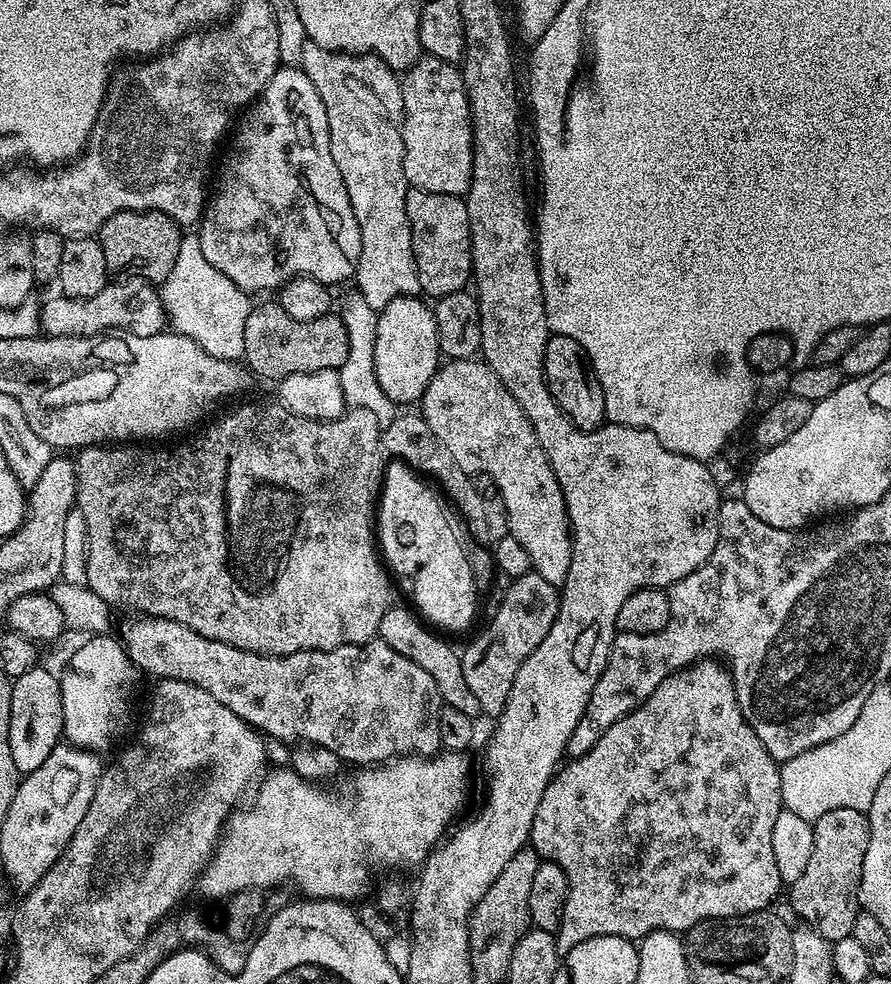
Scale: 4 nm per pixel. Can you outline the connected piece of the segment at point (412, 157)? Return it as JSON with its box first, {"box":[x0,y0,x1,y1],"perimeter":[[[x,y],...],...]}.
{"box":[400,54,472,197],"perimeter":[[[424,54],[403,73],[404,123],[400,133],[404,139],[404,173],[409,185],[434,194],[463,197],[472,181],[472,115],[464,89],[464,73],[456,64]]]}

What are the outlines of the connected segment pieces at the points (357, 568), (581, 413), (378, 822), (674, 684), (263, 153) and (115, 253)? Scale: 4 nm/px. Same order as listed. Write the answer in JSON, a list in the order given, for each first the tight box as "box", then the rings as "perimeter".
[{"box":[75,399,393,656],"perimeter":[[[275,399],[268,400],[265,404],[240,404],[233,412],[228,412],[225,416],[220,416],[201,436],[196,436],[193,440],[188,440],[185,444],[176,444],[173,448],[148,448],[152,446],[89,446],[79,449],[75,457],[76,466],[76,503],[75,507],[86,518],[86,534],[88,535],[88,549],[86,550],[86,578],[88,579],[87,588],[98,598],[102,598],[109,606],[115,606],[117,609],[129,608],[129,613],[143,614],[146,616],[157,616],[166,618],[174,622],[182,622],[182,626],[190,626],[190,630],[198,630],[211,640],[226,642],[230,646],[238,646],[242,650],[257,652],[263,656],[285,656],[295,652],[321,652],[330,650],[338,646],[347,644],[365,644],[367,640],[377,639],[382,622],[382,614],[393,607],[392,600],[392,580],[389,569],[378,551],[378,501],[384,483],[384,470],[386,467],[386,457],[380,448],[380,433],[382,431],[378,418],[374,418],[371,410],[362,410],[361,408],[348,408],[338,418],[333,420],[311,420],[302,418],[294,414],[289,408],[277,402]]]},{"box":[544,334,606,432],"perimeter":[[[555,334],[549,335],[544,351],[544,381],[548,383],[554,402],[578,426],[578,430],[592,432],[601,428],[606,422],[606,398],[598,378],[588,365],[588,356],[574,338],[566,338]]]},{"box":[198,750,468,902],"perimeter":[[[444,750],[431,758],[410,755],[397,758],[391,762],[385,762],[379,766],[364,766],[357,771],[360,773],[353,778],[348,792],[340,793],[327,792],[324,789],[327,787],[311,780],[304,780],[303,777],[299,776],[297,772],[293,772],[291,767],[288,766],[276,768],[272,773],[269,771],[259,781],[259,784],[261,783],[260,789],[257,790],[256,797],[252,800],[252,808],[242,809],[243,807],[241,807],[239,810],[233,811],[232,815],[228,817],[228,823],[222,833],[222,839],[217,843],[212,859],[208,861],[204,871],[200,874],[198,892],[200,888],[202,895],[209,896],[209,901],[220,902],[229,896],[233,896],[235,892],[241,892],[247,888],[272,890],[277,886],[284,886],[280,884],[293,884],[298,891],[304,892],[300,894],[308,898],[353,902],[352,900],[358,899],[367,890],[368,883],[372,880],[372,871],[375,868],[413,868],[413,870],[416,870],[427,860],[428,855],[440,843],[446,830],[453,827],[454,821],[461,815],[459,812],[464,808],[464,799],[468,796],[468,758],[465,753]]]},{"box":[528,659,784,952],"perimeter":[[[719,659],[698,660],[681,672],[670,674],[637,708],[622,719],[616,720],[594,742],[586,754],[569,759],[542,790],[542,800],[534,814],[532,829],[528,835],[530,847],[544,860],[553,860],[566,870],[568,893],[566,906],[562,910],[562,922],[554,933],[556,949],[561,952],[574,950],[578,942],[586,942],[599,936],[621,936],[639,942],[652,932],[675,932],[683,934],[703,920],[721,920],[731,916],[748,916],[751,912],[762,912],[782,891],[778,865],[774,862],[774,821],[784,808],[781,765],[762,746],[758,734],[744,721],[742,710],[734,690],[732,673]]]},{"box":[198,66,362,294],"perimeter":[[[281,66],[276,69],[274,78],[270,78],[270,82],[265,86],[262,98],[257,99],[243,113],[243,116],[239,121],[240,129],[238,129],[239,124],[235,129],[237,132],[236,137],[232,140],[232,149],[228,152],[228,168],[224,168],[220,172],[220,181],[216,184],[216,197],[213,200],[211,197],[207,201],[204,215],[200,217],[198,235],[202,254],[206,254],[206,262],[210,262],[210,266],[214,266],[214,270],[222,270],[222,274],[226,274],[226,278],[230,278],[230,282],[234,282],[234,286],[238,286],[243,292],[249,294],[268,292],[271,288],[279,290],[284,287],[287,280],[292,280],[295,276],[309,276],[329,286],[340,284],[343,280],[351,281],[355,277],[358,258],[362,254],[360,227],[358,218],[354,218],[354,210],[350,206],[350,194],[346,194],[342,174],[338,174],[338,166],[330,154],[330,130],[326,122],[326,106],[318,94],[318,90],[314,90],[314,82],[310,82],[304,69],[299,66],[293,66],[293,68]]]},{"box":[98,210,181,278],"perimeter":[[[149,210],[146,212],[119,212],[118,214],[114,214],[100,227],[98,239],[102,250],[106,254],[106,266],[109,273],[124,274],[127,273],[124,272],[127,268],[133,268],[136,271],[133,273],[139,274],[144,278],[152,278],[152,275],[156,272],[156,264],[160,264],[164,260],[164,252],[168,252],[167,254],[176,253],[180,245],[181,235],[181,225],[177,224],[172,217],[155,210]]]}]

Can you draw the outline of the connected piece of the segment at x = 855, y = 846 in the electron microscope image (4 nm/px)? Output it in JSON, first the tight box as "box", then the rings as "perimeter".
{"box":[788,808,870,942],"perimeter":[[[849,808],[830,810],[812,824],[814,850],[802,878],[790,886],[788,900],[803,923],[822,939],[835,942],[851,936],[860,907],[860,879],[866,846],[870,846],[870,826],[865,813]]]}

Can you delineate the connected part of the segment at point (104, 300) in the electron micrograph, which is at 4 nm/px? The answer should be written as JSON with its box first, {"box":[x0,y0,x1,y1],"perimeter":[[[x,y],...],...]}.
{"box":[39,278,166,336],"perimeter":[[[120,278],[117,282],[110,282],[106,285],[102,290],[98,290],[98,294],[94,294],[92,298],[70,298],[69,296],[65,296],[63,294],[55,294],[56,296],[52,296],[49,298],[45,304],[41,303],[39,305],[39,320],[41,329],[47,335],[50,336],[98,336],[104,333],[107,333],[109,330],[119,330],[121,333],[130,335],[130,336],[153,336],[154,334],[158,334],[159,332],[165,331],[166,328],[166,317],[164,315],[164,303],[160,301],[160,294],[157,288],[157,285],[152,282],[149,282],[144,278],[132,278],[136,280],[124,280],[128,278]]]}

